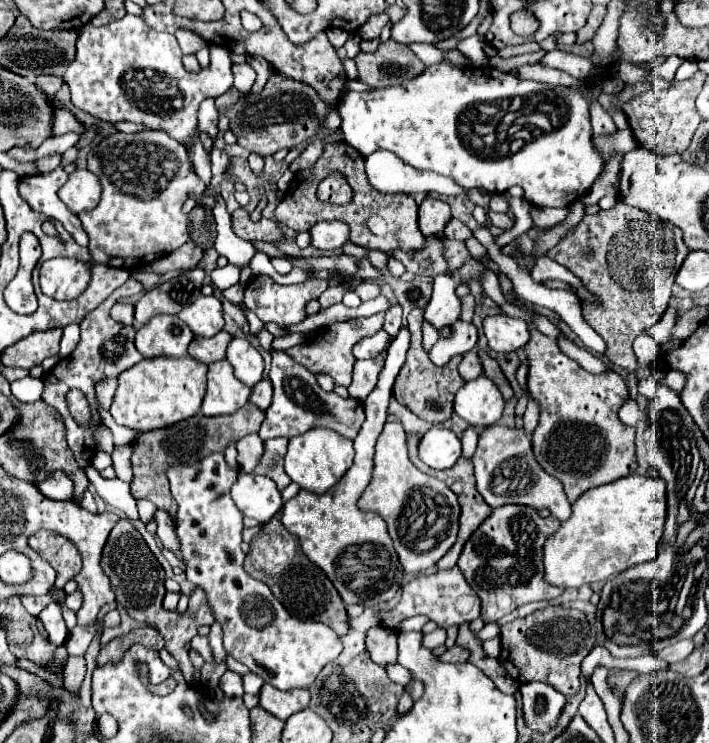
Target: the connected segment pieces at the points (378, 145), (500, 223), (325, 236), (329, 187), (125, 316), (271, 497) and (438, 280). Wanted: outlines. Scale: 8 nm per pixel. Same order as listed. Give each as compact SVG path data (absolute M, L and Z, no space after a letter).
M439 63L433 67L427 67L417 79L411 79L409 83L401 83L401 85L393 85L393 87L385 87L385 89L377 89L373 93L355 93L349 91L345 95L345 99L339 105L339 113L343 117L341 129L347 135L347 143L351 147L355 147L361 155L371 155L377 149L387 149L391 153L395 153L403 163L421 169L421 171L435 171L441 175L447 175L451 179L455 179L461 187L471 189L471 187L479 187L485 189L489 193L505 193L509 187L519 185L523 187L523 197L533 203L535 207L567 207L573 201L581 199L589 187L593 185L593 181L599 177L599 173L603 171L603 159L601 155L595 151L593 147L593 133L591 133L591 121L589 121L589 103L585 101L585 97L577 91L577 89L567 89L567 87L553 87L553 85L545 85L539 81L529 81L529 79L519 79L513 73L501 73L493 67L455 67L449 63Z
M485 207L485 211L487 211L487 215L491 217L491 225L493 225L493 227L499 227L499 229L503 229L503 231L507 231L507 229L513 227L513 221L511 221L507 215L495 213L495 211L491 211L489 207Z
M321 221L309 233L313 235L313 247L319 249L341 249L349 243L349 225L341 221Z
M333 173L329 175L327 179L323 179L319 183L319 189L317 189L317 197L321 201L327 201L327 203L349 203L351 197L353 197L353 191L349 189L347 181L343 179L341 173Z
M115 303L115 307L111 309L111 317L123 325L133 325L133 305Z
M241 473L231 487L231 497L245 517L257 519L259 523L267 523L283 507L283 499L281 499L277 485L269 477L255 475L255 473Z
M439 275L433 281L433 297L425 307L425 321L431 323L437 331L441 331L443 327L451 327L460 319L460 300L455 295L455 287L459 283L463 281L449 275Z

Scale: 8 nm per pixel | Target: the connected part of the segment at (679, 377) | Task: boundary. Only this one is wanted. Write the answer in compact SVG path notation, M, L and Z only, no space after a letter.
M667 371L665 379L663 379L663 383L667 385L669 389L673 389L675 393L681 391L681 387L685 385L685 381L687 381L687 375L683 377L683 373L679 373L679 371Z

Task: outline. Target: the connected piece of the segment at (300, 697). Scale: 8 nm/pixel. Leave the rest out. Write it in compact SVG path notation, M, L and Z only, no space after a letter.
M273 685L261 687L261 707L279 719L289 719L293 713L305 709L307 705L309 705L307 689L279 691Z

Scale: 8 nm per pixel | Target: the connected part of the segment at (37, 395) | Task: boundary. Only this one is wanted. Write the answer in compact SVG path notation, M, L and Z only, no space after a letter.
M25 377L11 383L10 389L17 401L21 401L21 403L33 403L33 401L41 399L43 383L41 383L41 379Z

